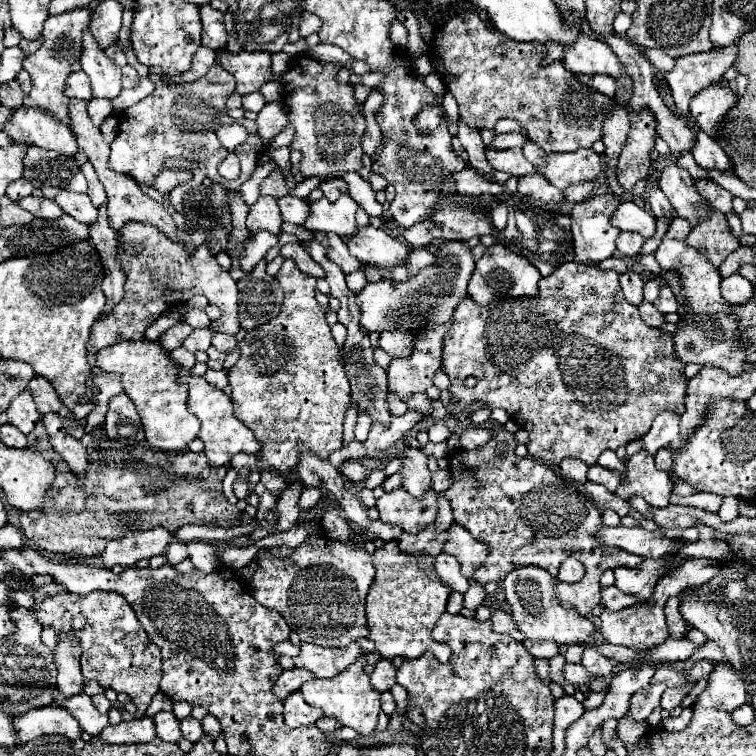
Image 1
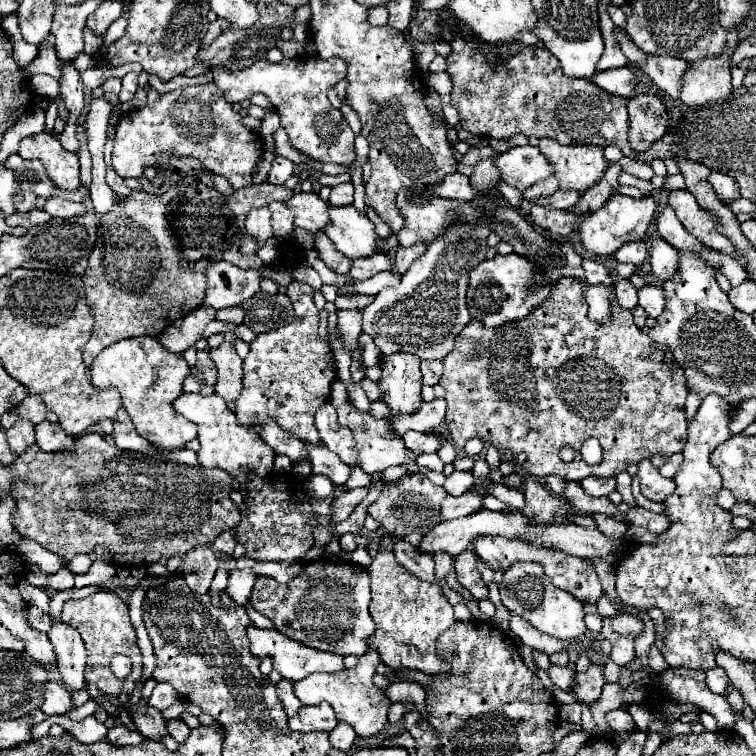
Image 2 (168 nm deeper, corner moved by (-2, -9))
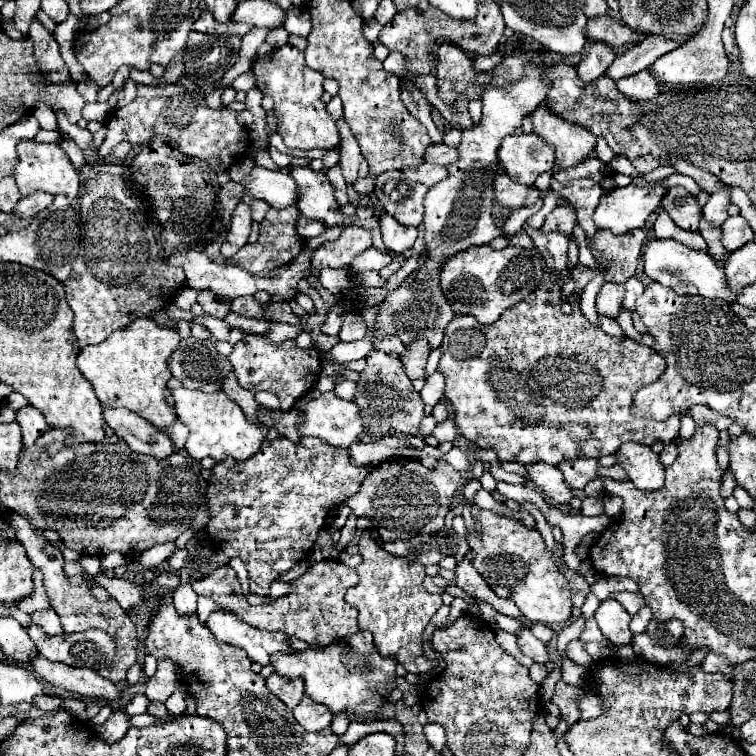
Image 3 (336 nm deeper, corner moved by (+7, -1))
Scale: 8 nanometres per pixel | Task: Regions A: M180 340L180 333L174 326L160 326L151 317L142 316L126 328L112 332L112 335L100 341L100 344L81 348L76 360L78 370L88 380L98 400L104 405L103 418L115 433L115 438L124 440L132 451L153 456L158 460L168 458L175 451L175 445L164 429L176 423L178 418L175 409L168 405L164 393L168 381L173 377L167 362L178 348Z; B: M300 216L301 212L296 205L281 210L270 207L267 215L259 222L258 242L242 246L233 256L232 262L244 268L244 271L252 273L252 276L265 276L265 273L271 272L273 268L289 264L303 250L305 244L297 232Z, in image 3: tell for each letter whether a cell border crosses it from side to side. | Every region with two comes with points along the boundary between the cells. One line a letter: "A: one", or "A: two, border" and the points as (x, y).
A: two, border (105, 407), (124, 407), (163, 429)
B: one

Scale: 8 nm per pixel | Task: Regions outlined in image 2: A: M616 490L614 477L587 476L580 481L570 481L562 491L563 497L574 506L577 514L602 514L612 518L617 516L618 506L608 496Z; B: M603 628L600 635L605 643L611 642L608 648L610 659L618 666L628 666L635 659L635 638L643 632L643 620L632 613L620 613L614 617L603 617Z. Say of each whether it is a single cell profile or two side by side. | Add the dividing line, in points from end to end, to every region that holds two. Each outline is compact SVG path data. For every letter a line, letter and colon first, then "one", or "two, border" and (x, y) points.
A: two, border (578, 481), (590, 495), (607, 497)
B: one

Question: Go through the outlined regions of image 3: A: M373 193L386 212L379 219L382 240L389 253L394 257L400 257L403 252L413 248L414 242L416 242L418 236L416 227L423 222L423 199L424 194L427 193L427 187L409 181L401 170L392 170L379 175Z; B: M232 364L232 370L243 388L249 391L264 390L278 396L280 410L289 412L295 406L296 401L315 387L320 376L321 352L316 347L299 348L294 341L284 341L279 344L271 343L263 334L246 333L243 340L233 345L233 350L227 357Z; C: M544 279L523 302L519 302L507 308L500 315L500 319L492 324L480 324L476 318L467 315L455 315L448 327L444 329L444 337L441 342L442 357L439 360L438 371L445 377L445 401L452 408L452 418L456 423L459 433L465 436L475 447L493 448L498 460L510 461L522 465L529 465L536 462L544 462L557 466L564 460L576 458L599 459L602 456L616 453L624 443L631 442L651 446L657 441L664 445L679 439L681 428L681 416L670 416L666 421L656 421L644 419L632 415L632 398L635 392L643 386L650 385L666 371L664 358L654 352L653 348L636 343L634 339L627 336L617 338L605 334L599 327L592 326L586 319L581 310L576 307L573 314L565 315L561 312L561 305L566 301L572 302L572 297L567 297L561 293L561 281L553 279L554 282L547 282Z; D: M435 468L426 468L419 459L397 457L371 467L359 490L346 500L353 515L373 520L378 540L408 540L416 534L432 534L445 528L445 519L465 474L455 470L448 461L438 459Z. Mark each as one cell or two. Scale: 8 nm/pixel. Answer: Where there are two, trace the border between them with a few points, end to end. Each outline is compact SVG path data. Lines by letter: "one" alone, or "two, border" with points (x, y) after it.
A: two, border (385, 214), (391, 215), (403, 225), (415, 227)
B: one
C: one
D: one

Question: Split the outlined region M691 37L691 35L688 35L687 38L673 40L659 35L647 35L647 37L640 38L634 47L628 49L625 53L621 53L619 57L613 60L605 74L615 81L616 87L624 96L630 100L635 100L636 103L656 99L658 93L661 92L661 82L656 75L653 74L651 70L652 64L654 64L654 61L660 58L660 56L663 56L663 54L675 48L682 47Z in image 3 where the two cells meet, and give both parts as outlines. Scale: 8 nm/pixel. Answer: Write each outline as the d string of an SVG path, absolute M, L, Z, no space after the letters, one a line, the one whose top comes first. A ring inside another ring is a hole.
M647 35L640 38L634 47L613 60L605 74L616 81L643 70L651 70L655 60L675 48L682 47L691 37L688 35L687 38L673 40L659 35Z
M643 70L636 75L625 77L615 81L616 87L624 96L630 100L635 100L636 103L647 102L658 97L661 92L661 82L652 70Z

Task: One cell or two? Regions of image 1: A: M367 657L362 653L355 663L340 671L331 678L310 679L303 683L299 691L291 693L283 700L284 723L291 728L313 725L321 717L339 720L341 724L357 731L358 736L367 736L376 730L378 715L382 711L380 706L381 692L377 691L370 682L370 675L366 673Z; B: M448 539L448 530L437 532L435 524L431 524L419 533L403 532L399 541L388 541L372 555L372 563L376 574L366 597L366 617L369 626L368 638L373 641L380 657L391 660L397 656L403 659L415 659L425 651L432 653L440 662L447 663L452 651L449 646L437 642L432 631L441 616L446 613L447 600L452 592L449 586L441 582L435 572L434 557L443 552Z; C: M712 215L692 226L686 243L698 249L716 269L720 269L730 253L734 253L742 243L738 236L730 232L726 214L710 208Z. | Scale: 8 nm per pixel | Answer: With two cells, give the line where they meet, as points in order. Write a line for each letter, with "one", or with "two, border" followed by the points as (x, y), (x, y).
A: two, border (300, 689), (304, 699), (310, 705), (319, 708), (324, 715)
B: two, border (398, 541), (398, 547), (404, 553), (412, 555), (425, 553), (433, 558)
C: one

